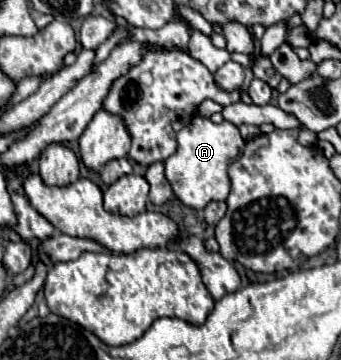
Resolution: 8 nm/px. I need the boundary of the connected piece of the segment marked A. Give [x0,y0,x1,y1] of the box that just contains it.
[165,115,245,211]

